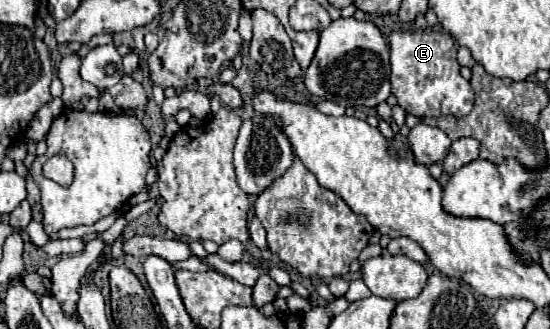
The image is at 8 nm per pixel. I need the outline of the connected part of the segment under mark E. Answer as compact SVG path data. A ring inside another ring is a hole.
M392 31L390 35L390 63L392 63L392 93L398 97L398 105L416 117L442 117L454 115L464 117L472 111L474 105L474 91L470 83L460 75L460 65L456 61L456 43L444 31Z

